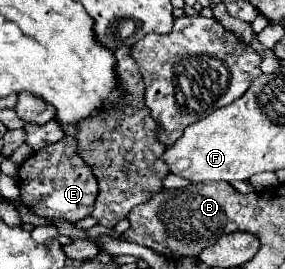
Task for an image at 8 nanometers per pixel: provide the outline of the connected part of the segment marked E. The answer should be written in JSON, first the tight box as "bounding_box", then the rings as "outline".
{"bounding_box":[18,135,98,223],"outline":[[[72,135],[62,137],[58,143],[48,145],[28,157],[18,171],[20,177],[20,199],[30,205],[30,209],[44,219],[66,219],[76,223],[92,213],[98,181],[92,169],[78,157],[76,139]]]}

